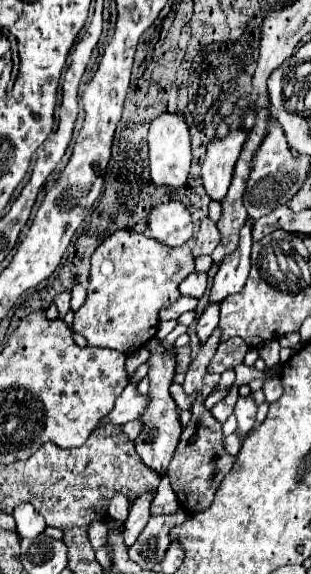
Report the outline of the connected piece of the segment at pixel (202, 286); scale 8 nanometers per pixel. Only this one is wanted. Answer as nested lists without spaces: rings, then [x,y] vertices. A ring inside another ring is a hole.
[[[190,273],[182,283],[180,283],[180,293],[188,295],[188,297],[202,297],[202,293],[206,291],[206,273]]]

